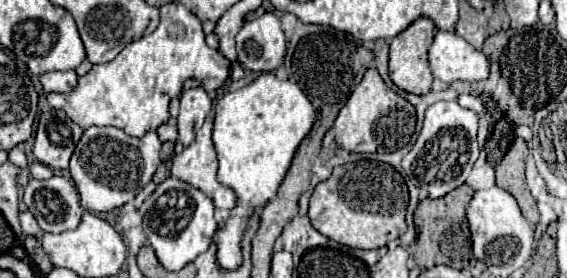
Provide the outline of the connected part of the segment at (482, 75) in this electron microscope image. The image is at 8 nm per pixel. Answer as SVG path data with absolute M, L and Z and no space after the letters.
M438 31L434 37L434 43L430 45L430 69L436 79L442 83L452 83L452 81L480 81L488 77L488 61L486 55L472 45L468 45L462 37L458 37L454 31Z

